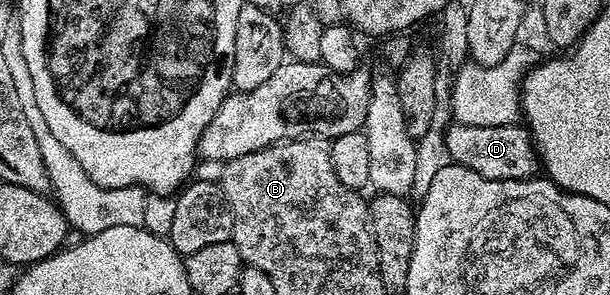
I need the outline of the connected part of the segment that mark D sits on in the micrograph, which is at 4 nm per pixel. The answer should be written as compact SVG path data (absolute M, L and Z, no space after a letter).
M452 122L446 130L451 160L489 179L533 179L539 174L540 160L534 139L525 126L464 125Z

